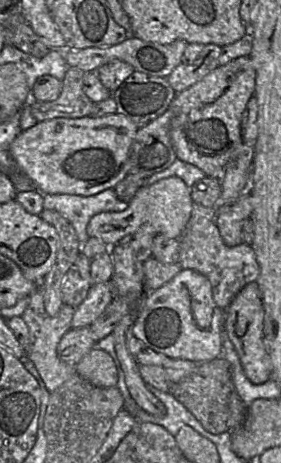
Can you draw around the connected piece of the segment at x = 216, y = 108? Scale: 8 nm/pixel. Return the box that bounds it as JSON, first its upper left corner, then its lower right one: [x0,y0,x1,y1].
[170,56,256,177]

